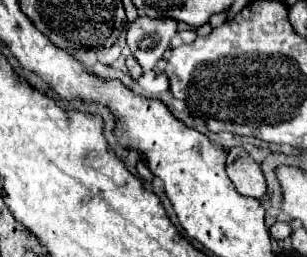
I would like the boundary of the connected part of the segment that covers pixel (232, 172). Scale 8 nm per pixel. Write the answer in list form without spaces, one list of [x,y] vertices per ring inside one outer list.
[[[239,152],[235,160],[227,160],[227,176],[239,194],[249,198],[261,198],[265,194],[265,178],[259,164],[245,152]]]

